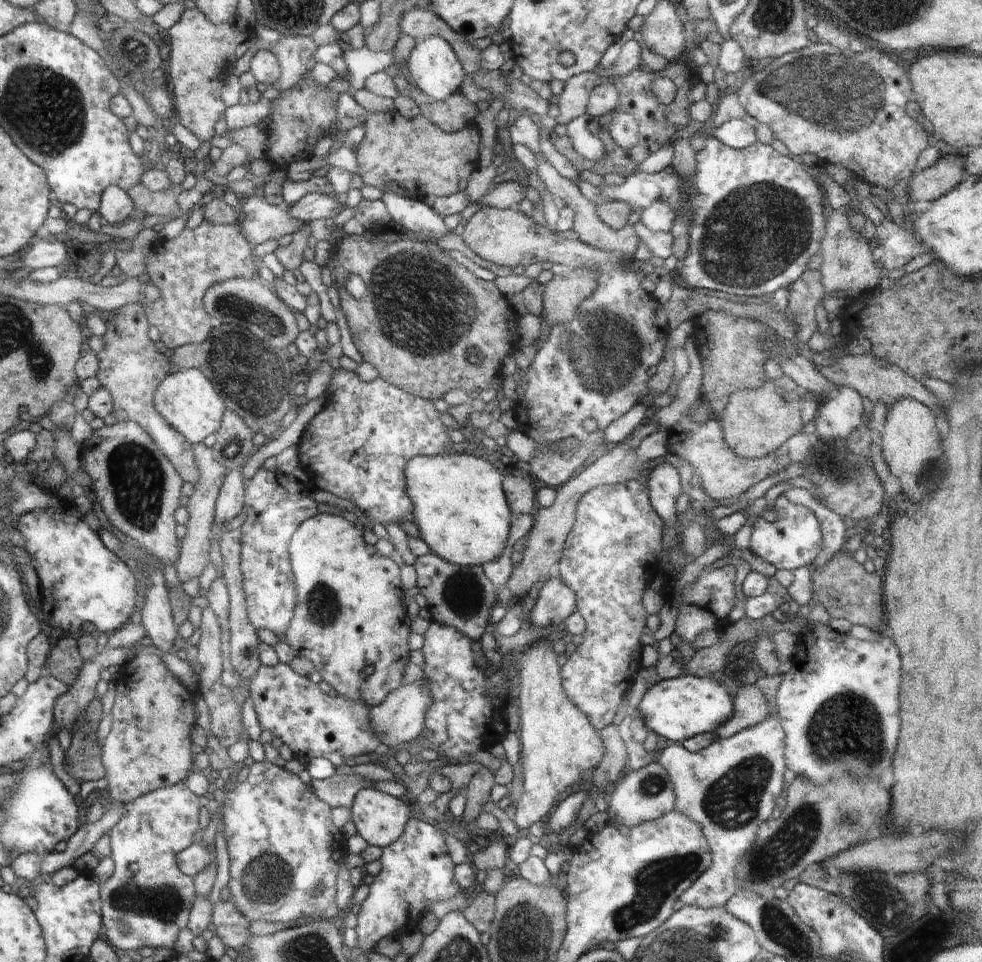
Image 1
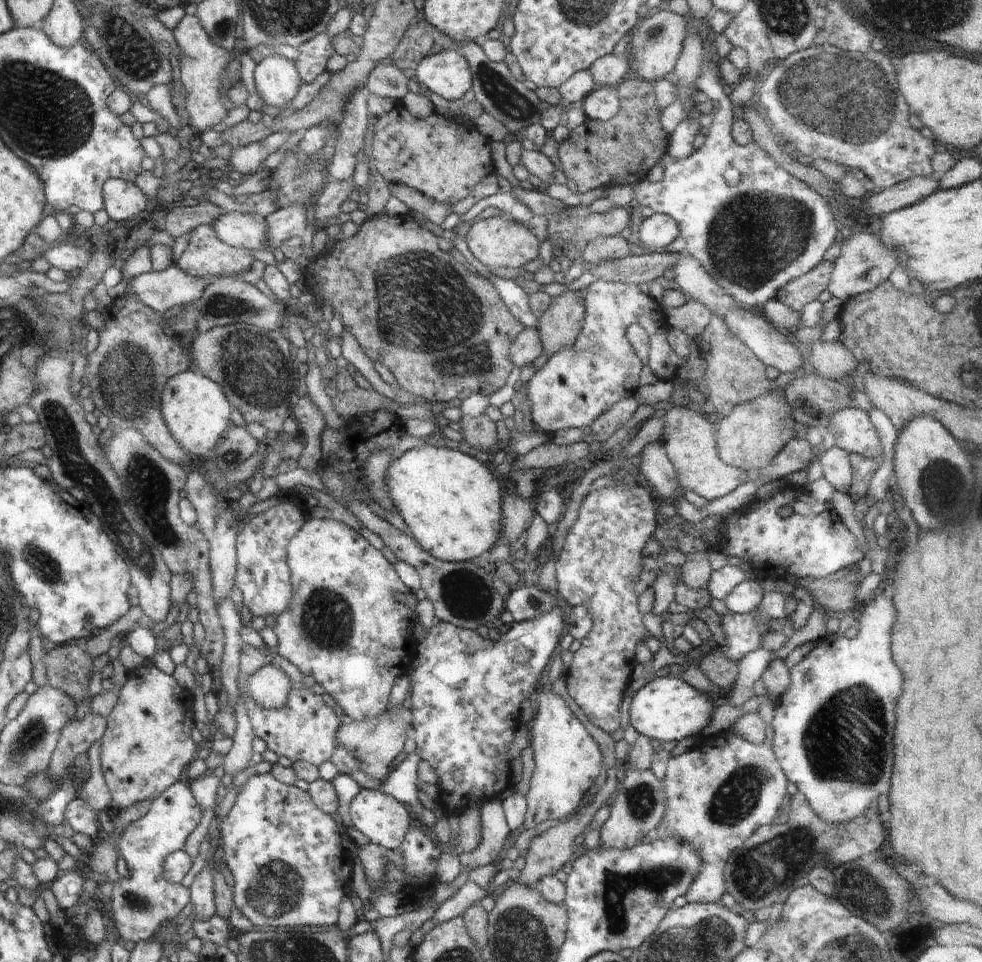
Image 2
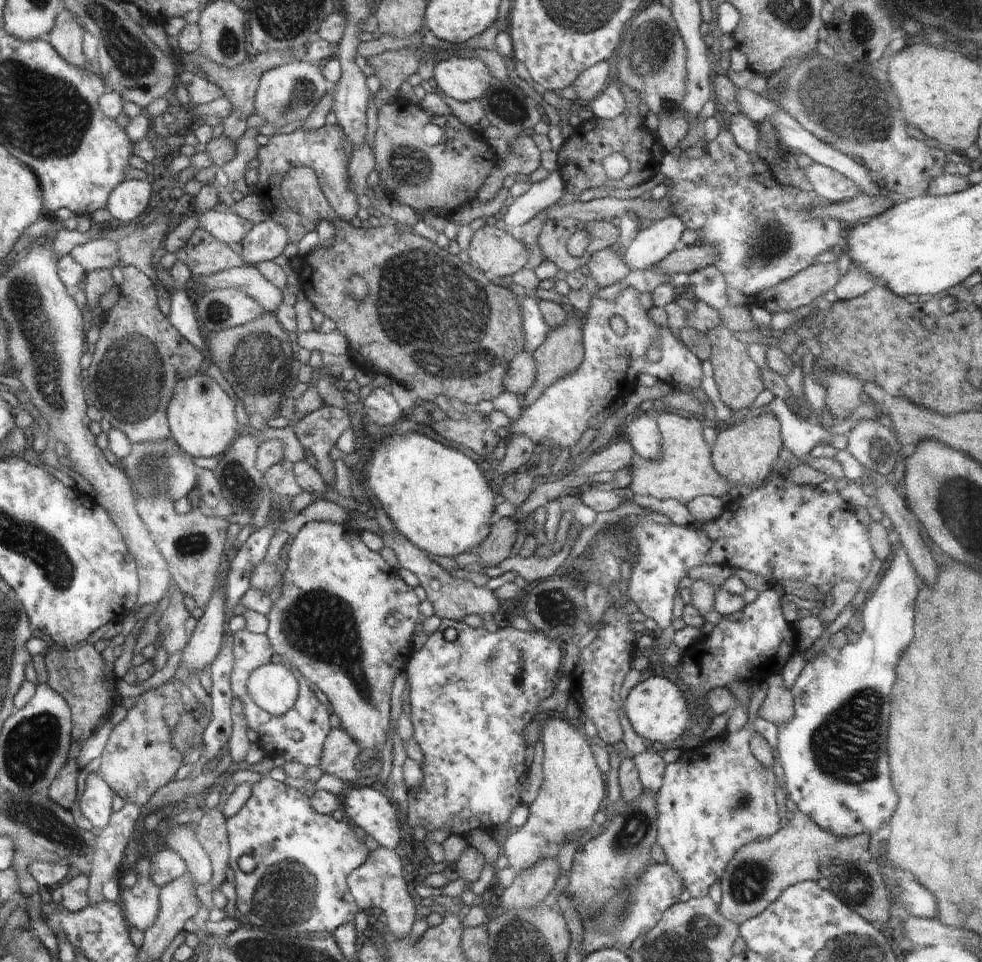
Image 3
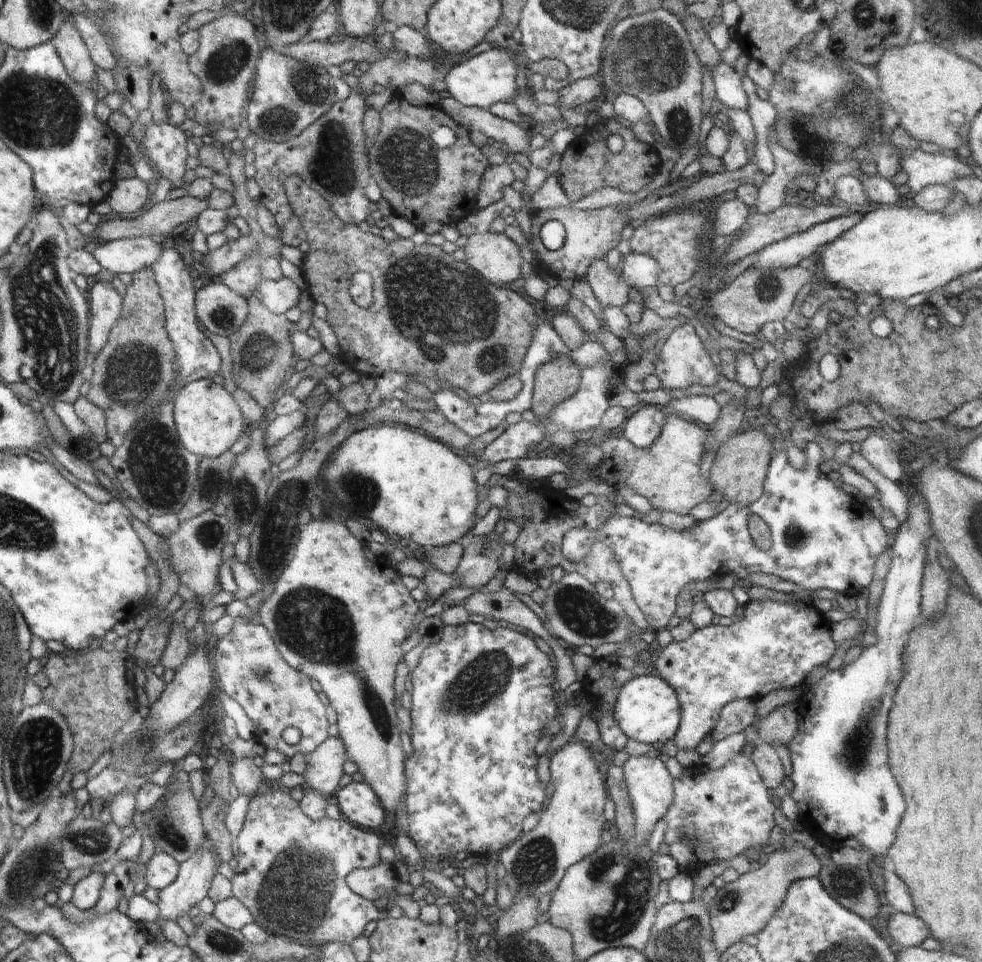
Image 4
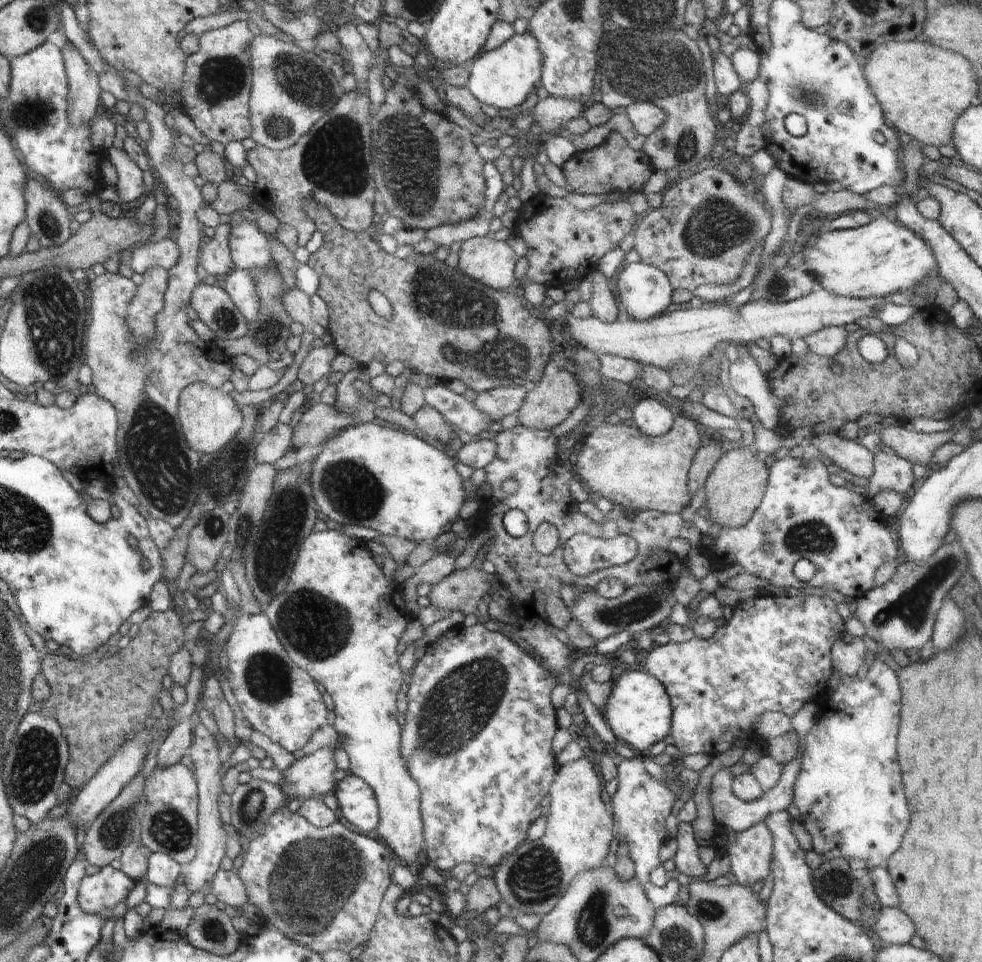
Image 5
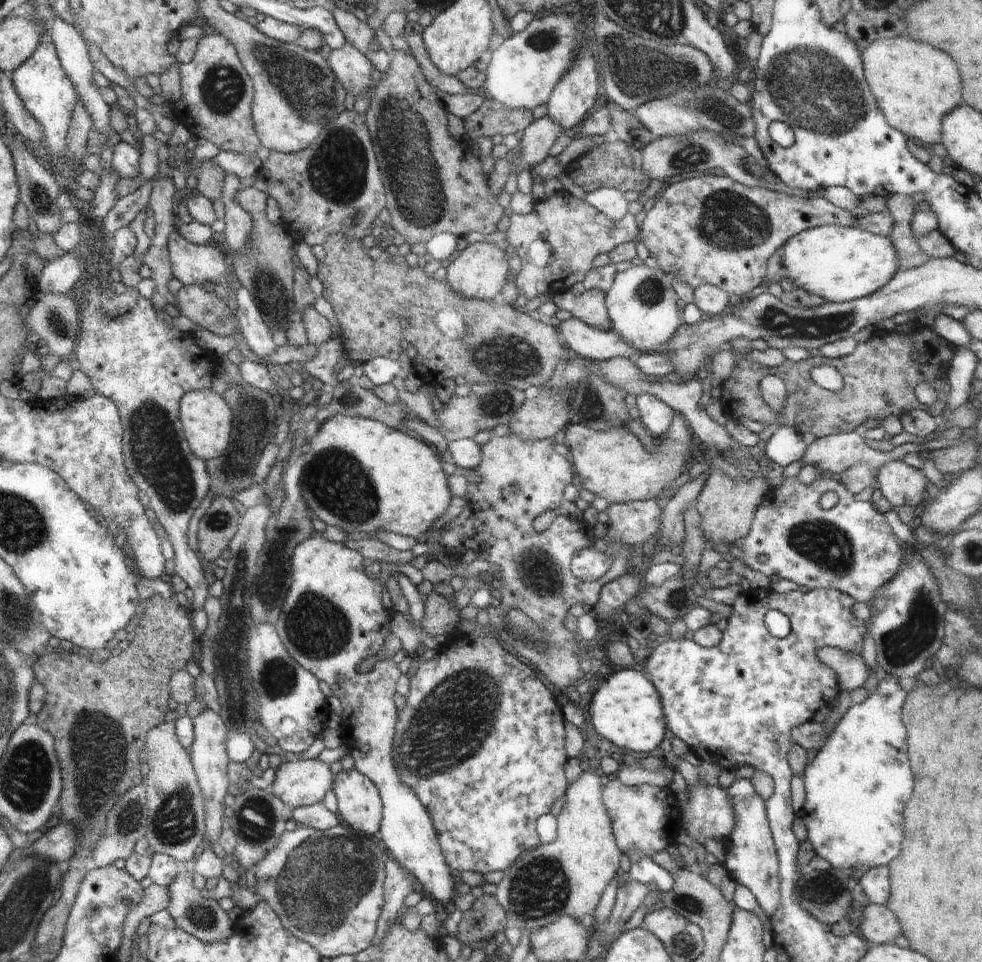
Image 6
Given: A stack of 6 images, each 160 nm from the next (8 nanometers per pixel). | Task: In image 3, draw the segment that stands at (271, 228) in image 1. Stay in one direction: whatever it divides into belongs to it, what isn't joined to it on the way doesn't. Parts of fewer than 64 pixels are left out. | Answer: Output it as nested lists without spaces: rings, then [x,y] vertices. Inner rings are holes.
[[[212,209],[199,214],[199,226],[225,245],[229,245],[240,243],[252,224],[248,219],[243,219],[233,212]]]

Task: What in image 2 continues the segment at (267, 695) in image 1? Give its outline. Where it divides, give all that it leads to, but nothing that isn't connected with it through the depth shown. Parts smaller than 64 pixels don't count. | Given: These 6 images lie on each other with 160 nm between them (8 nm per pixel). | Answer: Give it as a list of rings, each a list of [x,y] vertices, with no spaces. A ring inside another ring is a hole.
[[[242,643],[240,652],[237,686],[240,696],[248,708],[248,719],[254,735],[268,745],[268,750],[274,752],[278,757],[289,758],[292,763],[301,760],[319,767],[323,762],[331,762],[338,769],[338,774],[346,775],[364,768],[365,765],[362,764],[360,756],[357,756],[352,750],[346,750],[346,746],[338,744],[338,728],[340,728],[338,716],[324,704],[324,700],[318,694],[314,694],[312,688],[302,682],[303,677],[300,670],[288,660],[281,658],[272,649],[268,649],[266,652],[269,654],[265,655],[264,650],[256,650],[250,644],[245,643]],[[268,663],[280,668],[290,678],[290,686],[292,686],[290,694],[286,698],[286,704],[282,708],[274,708],[274,710],[258,706],[246,691],[247,678],[250,678],[250,674],[254,674],[256,670],[260,670],[265,665],[268,666]]]

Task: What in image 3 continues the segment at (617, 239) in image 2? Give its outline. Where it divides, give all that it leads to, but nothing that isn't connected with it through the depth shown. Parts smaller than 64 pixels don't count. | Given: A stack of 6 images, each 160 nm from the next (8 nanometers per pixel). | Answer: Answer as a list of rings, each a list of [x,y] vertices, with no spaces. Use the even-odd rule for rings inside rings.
[[[600,249],[596,251],[587,263],[589,275],[597,280],[600,287],[615,284],[618,280],[626,278],[629,265],[626,264],[622,250]]]

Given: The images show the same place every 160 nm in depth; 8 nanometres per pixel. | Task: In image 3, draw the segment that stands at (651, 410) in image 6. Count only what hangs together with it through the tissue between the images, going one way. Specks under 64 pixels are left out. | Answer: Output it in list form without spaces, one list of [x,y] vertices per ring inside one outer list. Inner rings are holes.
[[[653,413],[628,419],[624,435],[635,450],[635,455],[646,460],[661,458],[661,432]]]

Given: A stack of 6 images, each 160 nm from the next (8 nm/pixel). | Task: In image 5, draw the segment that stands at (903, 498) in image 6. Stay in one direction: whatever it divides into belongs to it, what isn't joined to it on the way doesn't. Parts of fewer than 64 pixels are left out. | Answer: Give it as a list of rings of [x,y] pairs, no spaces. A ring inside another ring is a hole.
[[[883,447],[878,454],[873,455],[873,465],[874,472],[863,480],[865,492],[870,498],[883,490],[896,491],[904,496],[912,489],[912,464],[905,457],[899,457]]]

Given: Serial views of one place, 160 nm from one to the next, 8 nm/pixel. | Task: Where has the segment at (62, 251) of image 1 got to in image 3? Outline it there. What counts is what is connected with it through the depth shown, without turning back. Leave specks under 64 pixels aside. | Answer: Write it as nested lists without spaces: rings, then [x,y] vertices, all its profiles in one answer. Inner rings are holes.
[[[93,239],[73,248],[70,255],[86,272],[96,269],[112,269],[119,264],[118,247],[109,239]]]

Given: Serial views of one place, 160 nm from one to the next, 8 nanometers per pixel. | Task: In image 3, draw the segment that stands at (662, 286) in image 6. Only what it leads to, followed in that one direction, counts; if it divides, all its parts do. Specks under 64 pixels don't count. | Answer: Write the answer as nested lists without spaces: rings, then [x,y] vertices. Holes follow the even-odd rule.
[[[670,215],[640,231],[622,255],[629,270],[650,270],[664,260],[680,240],[685,224],[678,215]]]

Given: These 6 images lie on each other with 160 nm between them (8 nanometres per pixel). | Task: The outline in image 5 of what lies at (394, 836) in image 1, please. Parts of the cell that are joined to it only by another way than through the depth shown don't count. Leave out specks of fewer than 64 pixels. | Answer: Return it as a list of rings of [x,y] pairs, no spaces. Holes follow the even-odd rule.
[[[347,774],[334,793],[344,818],[362,832],[372,832],[378,824],[376,794],[362,777]]]

